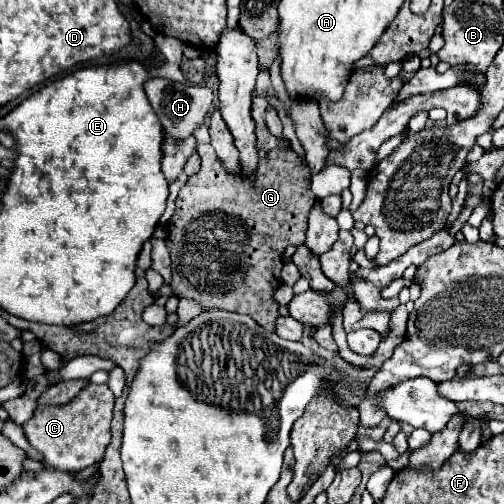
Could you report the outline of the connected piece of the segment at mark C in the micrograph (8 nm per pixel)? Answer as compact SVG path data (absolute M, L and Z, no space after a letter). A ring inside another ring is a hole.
M87 384L67 406L41 406L33 418L23 424L29 444L45 456L45 466L61 472L79 472L101 462L111 442L111 418L115 396L105 384Z

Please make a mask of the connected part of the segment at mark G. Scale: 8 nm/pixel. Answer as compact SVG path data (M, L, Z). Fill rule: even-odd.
M197 144L197 152L201 156L201 170L195 176L189 176L187 184L179 190L175 202L177 208L167 226L169 234L165 244L173 262L173 294L193 298L205 310L217 308L247 314L265 330L275 330L279 306L273 300L273 292L281 284L281 256L289 244L303 244L307 216L317 202L317 196L311 190L311 172L305 160L301 160L291 148L271 150L267 160L259 160L259 168L251 180L225 174L211 144Z

